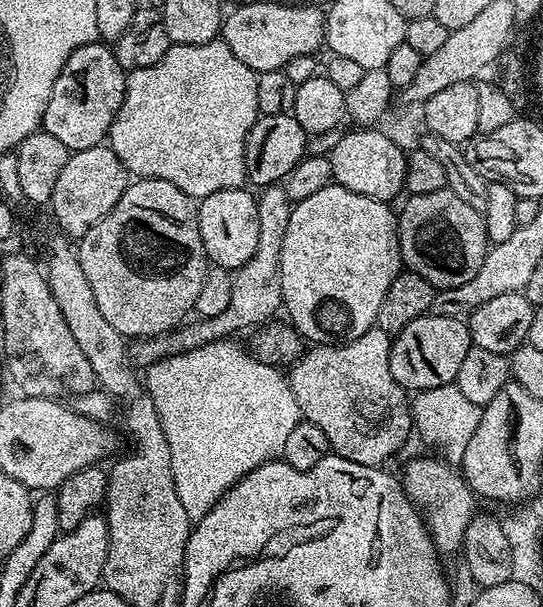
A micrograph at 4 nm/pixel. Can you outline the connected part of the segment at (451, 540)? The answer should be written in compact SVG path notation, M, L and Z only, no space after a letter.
M421 456L406 466L403 483L409 501L420 512L438 553L446 554L445 552L453 552L456 548L458 551L462 547L465 531L475 519L475 497L465 483L465 477L456 467L449 467L441 458L432 460L429 456Z

